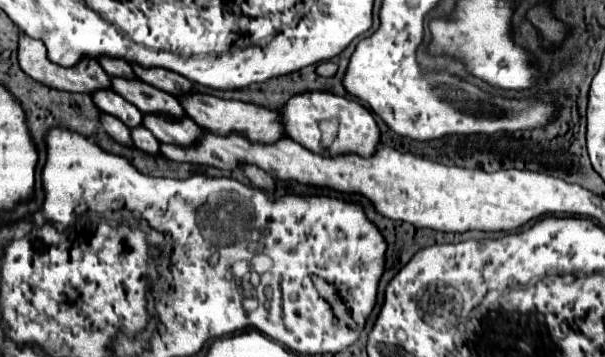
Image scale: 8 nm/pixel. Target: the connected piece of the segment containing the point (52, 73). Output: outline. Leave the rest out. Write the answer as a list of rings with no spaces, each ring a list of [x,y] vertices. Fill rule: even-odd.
[[[23,34],[19,38],[19,64],[21,64],[23,72],[27,72],[31,78],[35,78],[37,82],[47,84],[49,88],[55,88],[55,90],[93,94],[97,90],[111,88],[111,76],[107,76],[107,72],[103,72],[103,68],[95,60],[81,60],[75,68],[63,68],[59,64],[53,64],[47,58],[47,48],[43,46],[43,42],[31,40],[31,38],[23,36]]]

